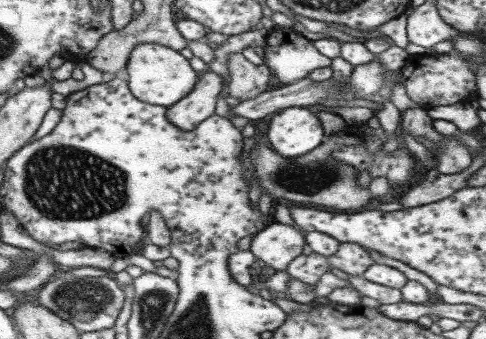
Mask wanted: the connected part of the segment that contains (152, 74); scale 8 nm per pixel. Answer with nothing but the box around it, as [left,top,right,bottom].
[126,42,197,108]

